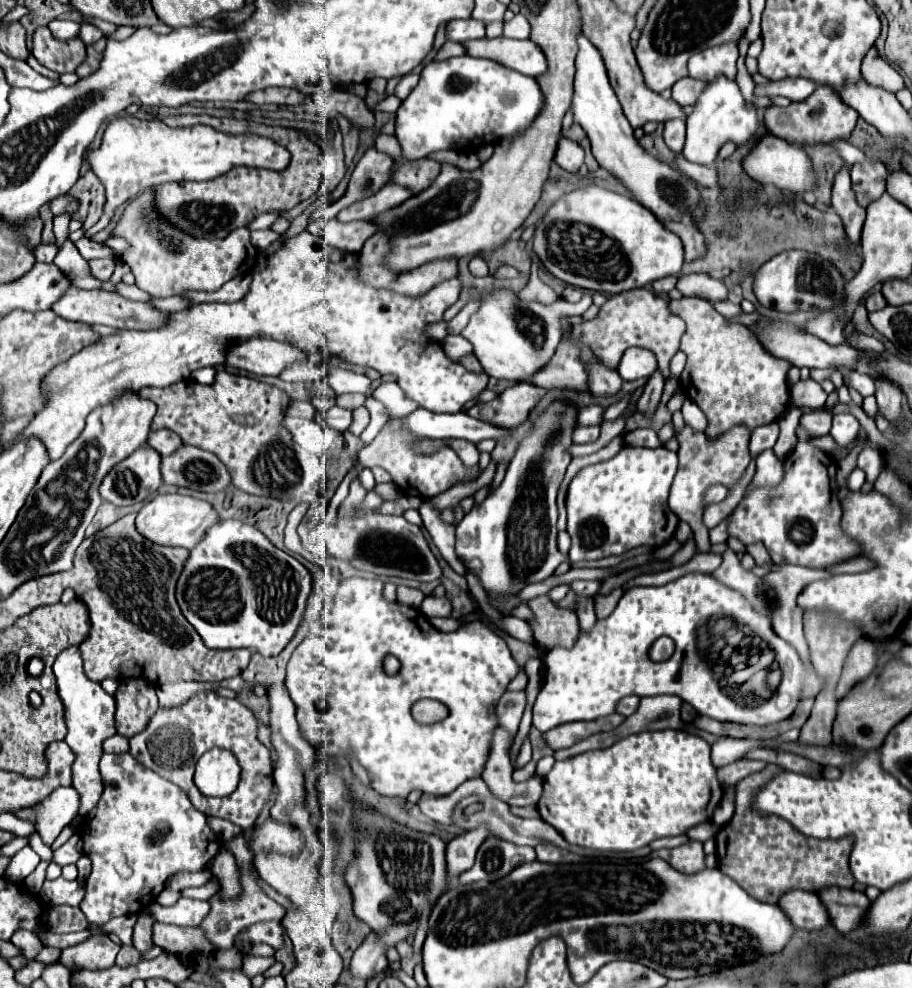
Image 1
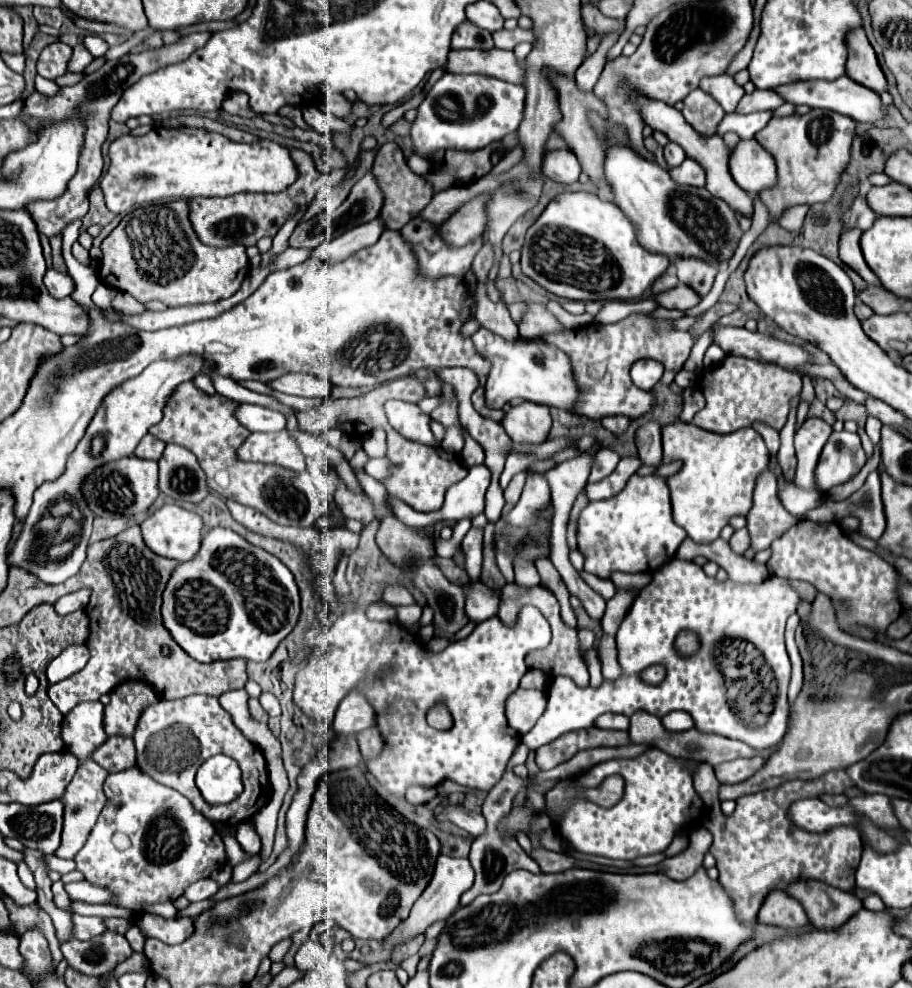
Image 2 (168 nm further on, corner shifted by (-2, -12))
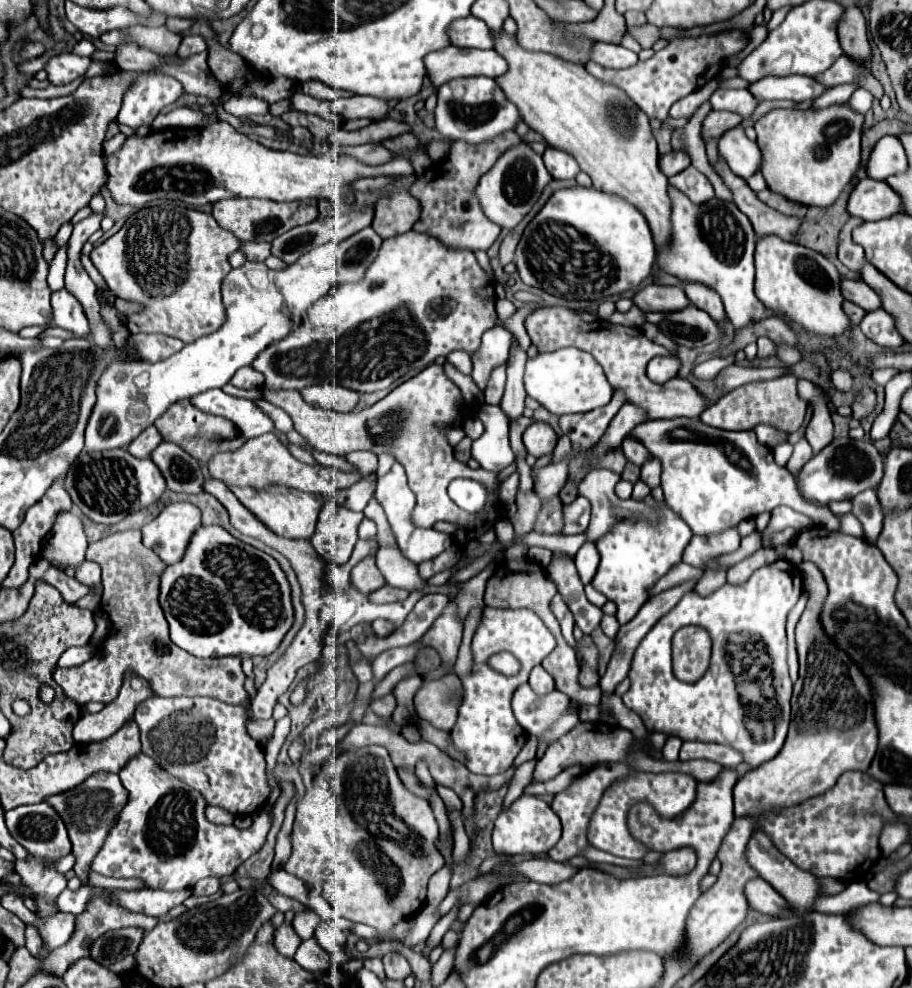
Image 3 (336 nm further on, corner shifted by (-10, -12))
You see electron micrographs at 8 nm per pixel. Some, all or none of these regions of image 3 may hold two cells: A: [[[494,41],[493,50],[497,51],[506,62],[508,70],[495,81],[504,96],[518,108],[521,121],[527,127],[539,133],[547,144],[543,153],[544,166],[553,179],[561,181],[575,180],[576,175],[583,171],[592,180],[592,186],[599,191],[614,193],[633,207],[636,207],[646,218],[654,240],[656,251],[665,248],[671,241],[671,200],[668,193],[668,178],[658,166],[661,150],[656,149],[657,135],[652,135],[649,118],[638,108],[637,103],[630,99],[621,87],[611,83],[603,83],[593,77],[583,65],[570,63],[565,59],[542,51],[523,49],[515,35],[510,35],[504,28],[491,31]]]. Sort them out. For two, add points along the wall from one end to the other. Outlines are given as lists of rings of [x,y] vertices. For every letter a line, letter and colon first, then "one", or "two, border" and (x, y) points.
A: two, border (547, 146), (554, 146), (565, 150), (575, 160), (581, 170)

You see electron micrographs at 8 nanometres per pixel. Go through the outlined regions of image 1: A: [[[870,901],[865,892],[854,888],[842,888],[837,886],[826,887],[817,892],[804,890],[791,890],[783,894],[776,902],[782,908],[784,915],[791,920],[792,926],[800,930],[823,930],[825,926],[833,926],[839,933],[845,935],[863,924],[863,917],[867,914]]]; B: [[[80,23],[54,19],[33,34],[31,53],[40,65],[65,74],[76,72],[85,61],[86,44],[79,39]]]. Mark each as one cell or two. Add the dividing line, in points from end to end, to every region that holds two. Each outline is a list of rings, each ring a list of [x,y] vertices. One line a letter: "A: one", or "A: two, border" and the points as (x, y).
A: two, border (817, 892), (819, 900), (826, 909), (830, 924)
B: two, border (47, 26), (56, 38), (78, 38)

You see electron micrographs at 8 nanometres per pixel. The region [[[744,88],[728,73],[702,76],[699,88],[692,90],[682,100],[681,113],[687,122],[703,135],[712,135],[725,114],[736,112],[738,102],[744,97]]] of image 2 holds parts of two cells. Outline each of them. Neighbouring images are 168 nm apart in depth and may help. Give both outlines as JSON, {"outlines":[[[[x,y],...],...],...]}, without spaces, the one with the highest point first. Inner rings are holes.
{"outlines":[[[[721,73],[714,76],[702,76],[699,82],[699,89],[712,95],[718,102],[725,114],[736,112],[738,102],[744,97],[744,88],[728,73]]],[[[697,88],[688,93],[682,103],[682,116],[696,131],[707,136],[715,134],[716,126],[724,117],[725,111],[712,95]]]]}

